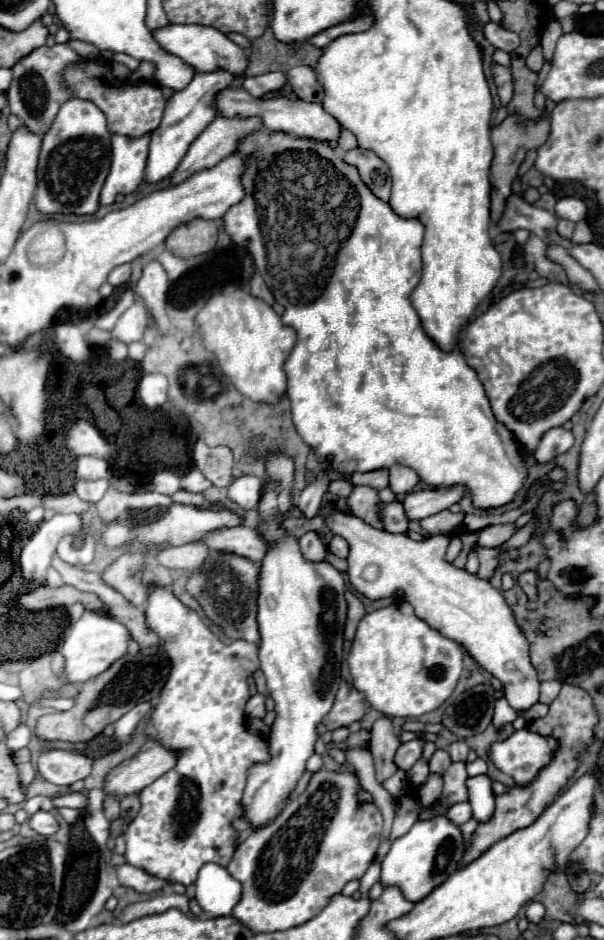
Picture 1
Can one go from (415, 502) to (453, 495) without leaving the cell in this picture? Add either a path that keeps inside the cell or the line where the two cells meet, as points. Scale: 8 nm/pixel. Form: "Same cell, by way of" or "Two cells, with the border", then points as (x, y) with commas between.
Same cell, by way of (434, 496)

